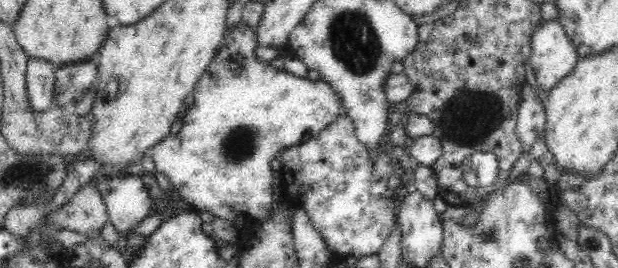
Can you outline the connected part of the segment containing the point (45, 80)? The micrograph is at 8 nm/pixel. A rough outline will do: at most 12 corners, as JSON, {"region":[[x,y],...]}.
{"region":[[28,60],[25,81],[32,109],[51,110],[54,65]]}

